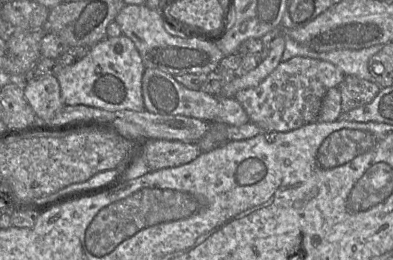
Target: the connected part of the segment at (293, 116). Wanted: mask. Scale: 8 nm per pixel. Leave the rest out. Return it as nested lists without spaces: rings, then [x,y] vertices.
[[[296,56],[281,61],[258,86],[238,91],[234,99],[263,132],[287,132],[317,121],[327,91],[339,86],[344,77],[329,62]]]

